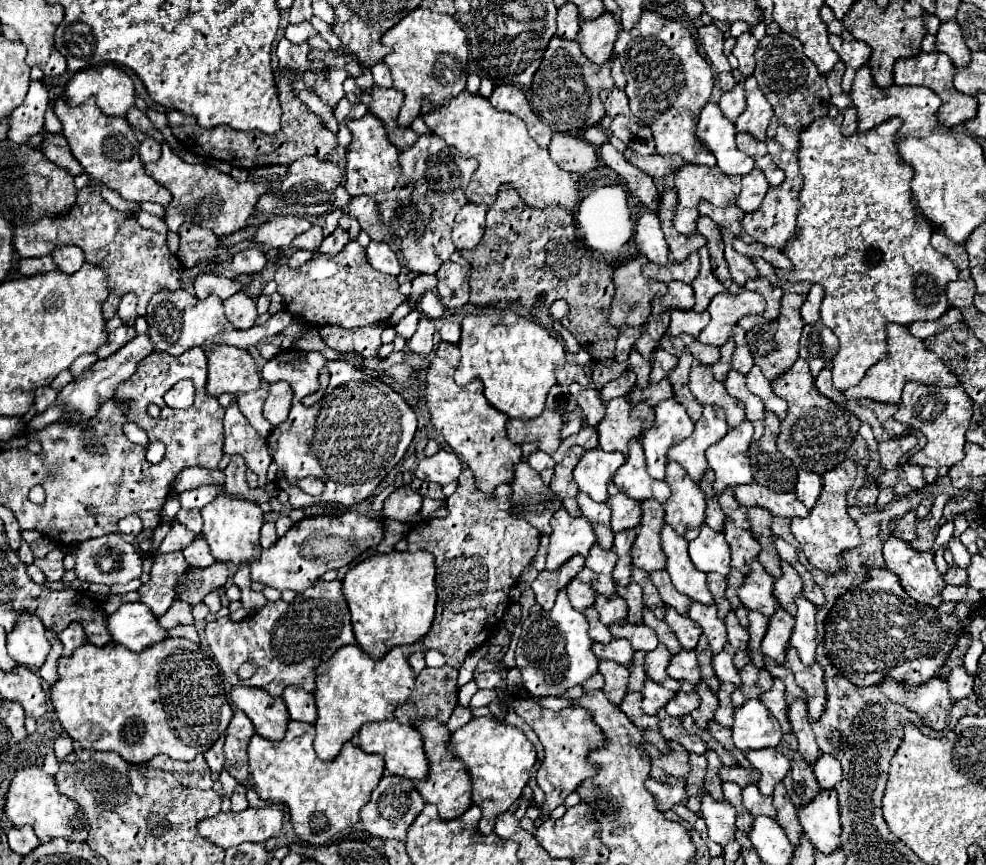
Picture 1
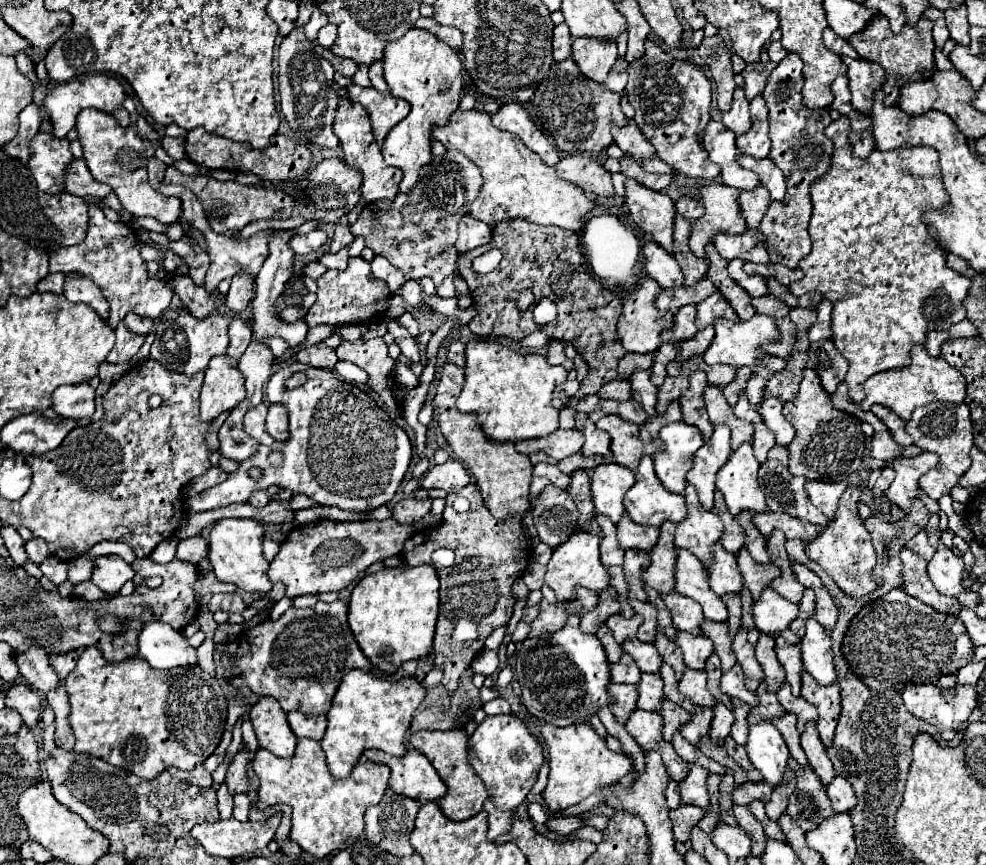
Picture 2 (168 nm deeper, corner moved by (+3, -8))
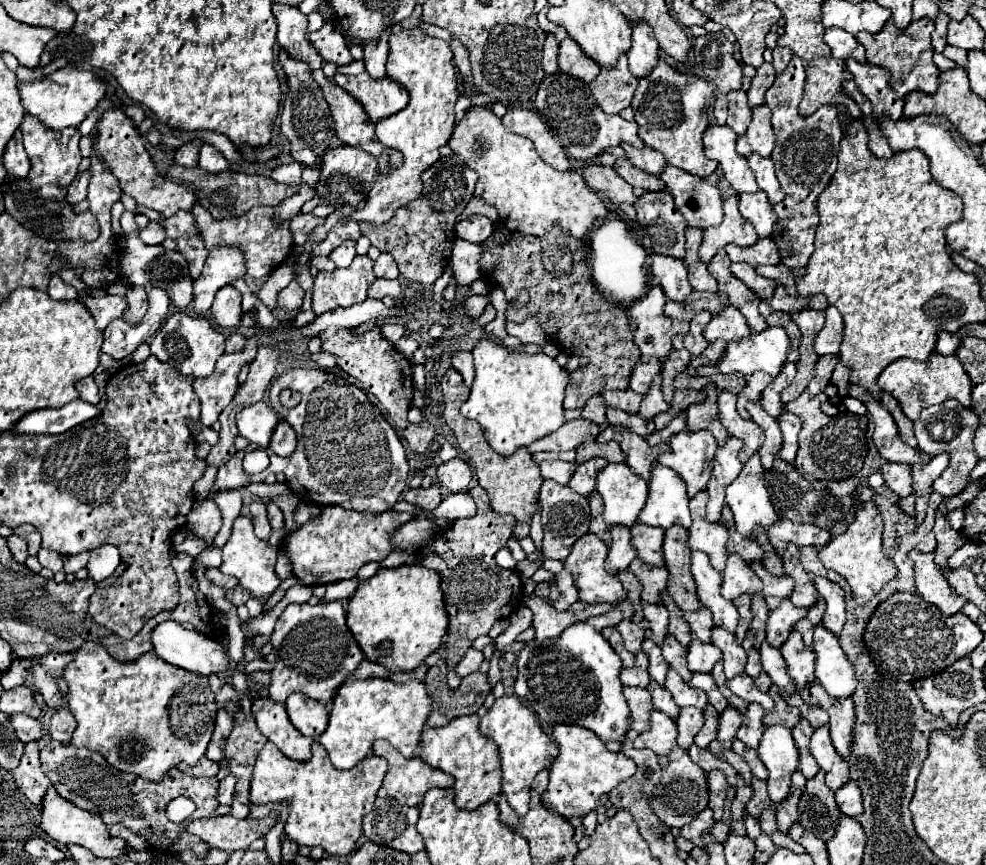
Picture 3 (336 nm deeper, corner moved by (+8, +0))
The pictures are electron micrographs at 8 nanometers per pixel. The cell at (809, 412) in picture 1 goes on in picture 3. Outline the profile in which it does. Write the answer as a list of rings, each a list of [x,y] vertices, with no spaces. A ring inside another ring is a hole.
[[[822,355],[816,361],[816,373],[808,387],[800,393],[798,399],[786,403],[784,407],[794,413],[796,417],[802,419],[802,429],[798,433],[798,453],[794,459],[794,469],[800,473],[810,473],[816,479],[822,481],[832,481],[832,479],[844,479],[844,477],[854,477],[864,463],[868,445],[866,445],[866,429],[868,429],[868,419],[854,415],[854,413],[838,413],[834,417],[826,415],[820,409],[820,395],[830,383],[832,369],[836,365],[838,357],[836,355]]]

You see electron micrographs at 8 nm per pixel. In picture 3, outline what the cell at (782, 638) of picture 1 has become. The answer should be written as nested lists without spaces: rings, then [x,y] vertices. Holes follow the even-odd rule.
[[[796,629],[790,631],[788,639],[782,643],[782,647],[778,649],[788,665],[788,675],[790,679],[796,683],[796,693],[806,701],[810,701],[810,693],[808,693],[808,683],[814,681],[814,659],[812,657],[812,649],[806,649],[800,633]]]

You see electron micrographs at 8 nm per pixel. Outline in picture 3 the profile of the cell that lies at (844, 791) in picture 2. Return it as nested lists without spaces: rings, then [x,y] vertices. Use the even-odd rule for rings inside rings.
[[[848,781],[838,791],[834,791],[840,811],[848,817],[858,817],[862,813],[862,797],[856,781]]]

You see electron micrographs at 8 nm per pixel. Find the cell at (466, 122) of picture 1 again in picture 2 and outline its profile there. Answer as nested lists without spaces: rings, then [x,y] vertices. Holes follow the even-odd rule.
[[[505,103],[499,113],[493,115],[493,123],[491,115],[485,111],[457,109],[451,115],[449,125],[433,129],[433,137],[447,149],[457,149],[467,155],[483,171],[485,183],[479,197],[471,205],[471,217],[485,221],[491,227],[521,217],[537,225],[559,225],[567,231],[581,233],[585,217],[593,209],[593,201],[585,197],[581,187],[563,181],[557,177],[555,169],[549,167],[557,165],[559,151],[547,135],[537,129],[519,103]]]

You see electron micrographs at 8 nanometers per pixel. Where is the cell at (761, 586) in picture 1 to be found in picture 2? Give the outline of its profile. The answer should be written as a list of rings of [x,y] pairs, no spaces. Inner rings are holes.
[[[765,589],[761,599],[753,603],[753,619],[761,633],[769,633],[777,637],[777,633],[785,631],[791,621],[797,617],[797,603],[785,601],[773,589]]]

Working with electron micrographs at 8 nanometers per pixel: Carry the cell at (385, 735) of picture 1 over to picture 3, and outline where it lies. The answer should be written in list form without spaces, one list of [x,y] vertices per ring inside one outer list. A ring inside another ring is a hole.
[[[374,741],[372,751],[388,761],[388,771],[382,783],[382,793],[394,797],[404,805],[420,805],[424,793],[432,787],[452,787],[452,775],[432,769],[420,757],[402,757],[388,741]]]

